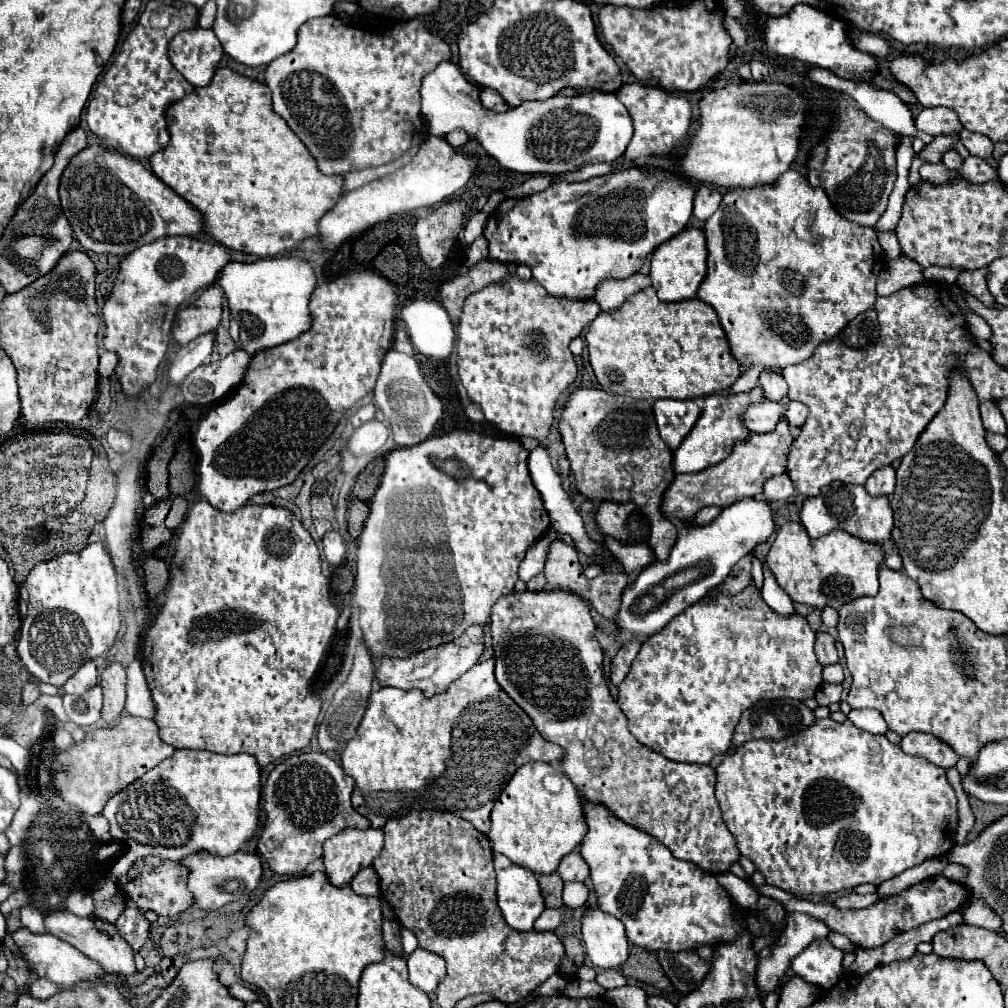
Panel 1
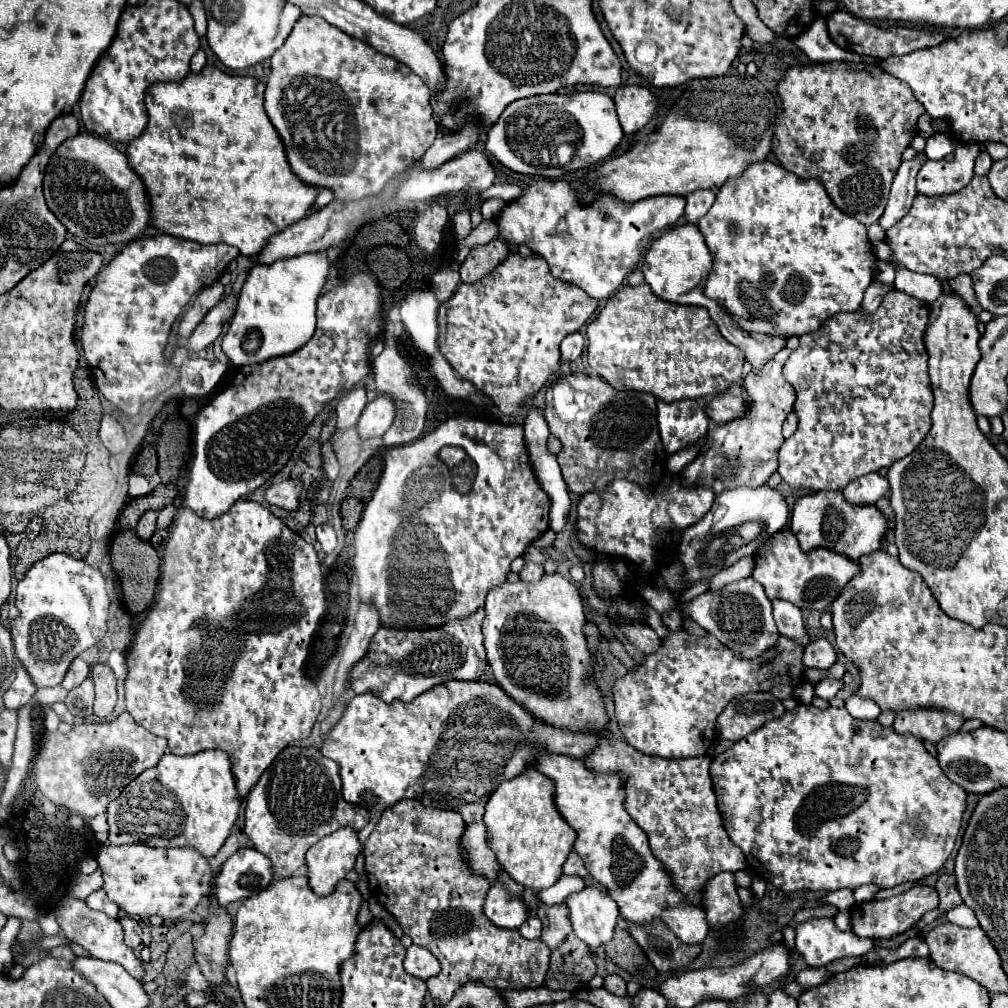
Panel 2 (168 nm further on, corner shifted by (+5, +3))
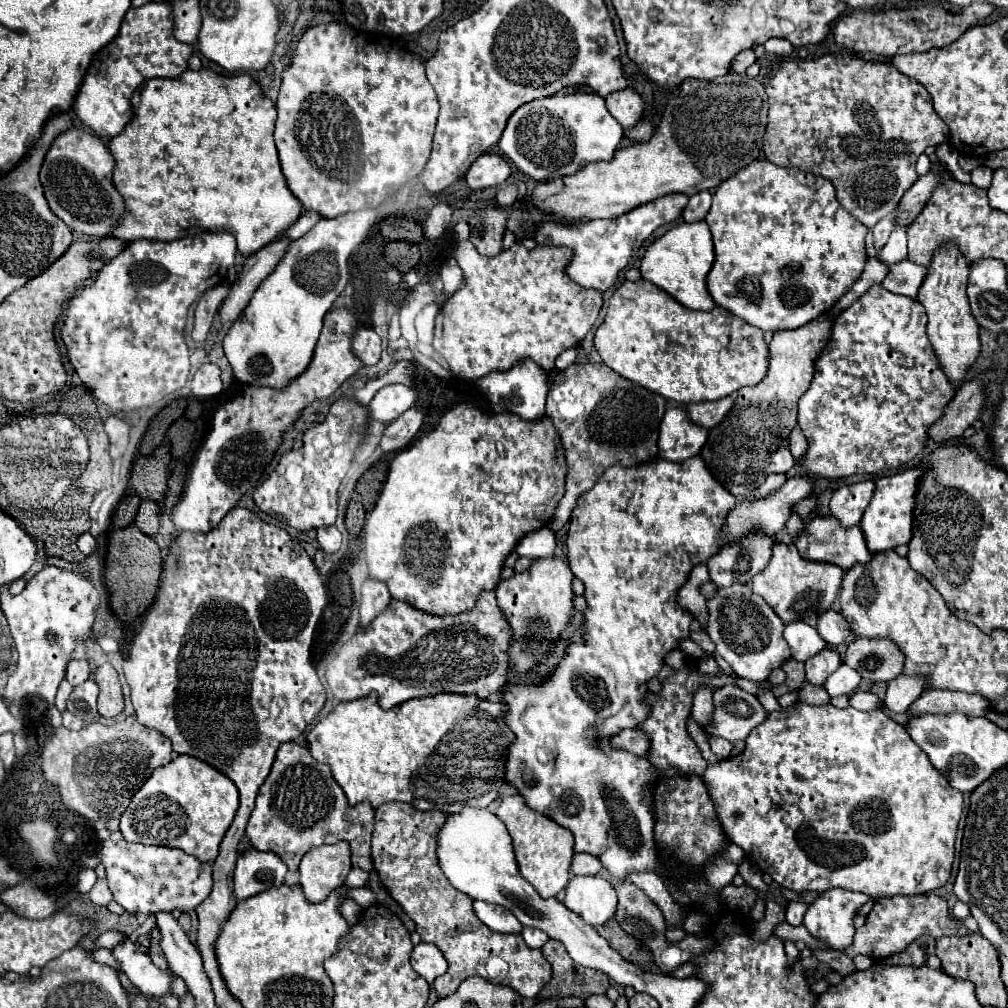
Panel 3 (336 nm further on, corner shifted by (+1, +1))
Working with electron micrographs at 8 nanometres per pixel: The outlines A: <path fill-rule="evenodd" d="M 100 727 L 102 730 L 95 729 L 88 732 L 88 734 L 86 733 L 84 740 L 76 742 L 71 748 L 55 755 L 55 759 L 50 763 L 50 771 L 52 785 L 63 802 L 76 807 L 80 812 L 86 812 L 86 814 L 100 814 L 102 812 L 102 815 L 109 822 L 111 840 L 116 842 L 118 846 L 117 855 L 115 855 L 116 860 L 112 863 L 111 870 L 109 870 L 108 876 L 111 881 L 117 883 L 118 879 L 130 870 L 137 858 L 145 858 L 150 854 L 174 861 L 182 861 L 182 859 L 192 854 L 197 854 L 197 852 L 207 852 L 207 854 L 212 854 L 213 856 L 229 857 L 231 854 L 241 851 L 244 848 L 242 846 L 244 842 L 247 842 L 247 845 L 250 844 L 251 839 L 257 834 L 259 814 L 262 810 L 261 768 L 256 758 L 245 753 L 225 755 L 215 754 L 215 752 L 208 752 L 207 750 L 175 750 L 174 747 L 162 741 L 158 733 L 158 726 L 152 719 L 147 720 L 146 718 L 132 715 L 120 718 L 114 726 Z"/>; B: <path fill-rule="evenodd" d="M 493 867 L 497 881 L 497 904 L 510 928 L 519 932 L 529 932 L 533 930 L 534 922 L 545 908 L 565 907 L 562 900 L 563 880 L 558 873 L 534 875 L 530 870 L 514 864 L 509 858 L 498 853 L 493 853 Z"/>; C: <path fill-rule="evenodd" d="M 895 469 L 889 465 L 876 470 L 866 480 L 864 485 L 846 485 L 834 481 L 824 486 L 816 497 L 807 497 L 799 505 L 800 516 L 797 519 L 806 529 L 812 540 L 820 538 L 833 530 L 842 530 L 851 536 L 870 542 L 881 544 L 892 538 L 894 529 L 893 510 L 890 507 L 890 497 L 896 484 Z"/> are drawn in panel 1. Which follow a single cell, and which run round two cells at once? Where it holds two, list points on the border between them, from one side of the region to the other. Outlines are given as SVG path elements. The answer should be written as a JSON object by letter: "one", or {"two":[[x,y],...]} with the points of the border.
{"A":{"two":[[175,750],[140,777],[120,789],[103,806],[102,812]]},"B":{"two":[[537,875],[539,892],[545,907]]},"C":{"two":[[864,485],[863,487],[872,495],[886,495],[889,498]]}}

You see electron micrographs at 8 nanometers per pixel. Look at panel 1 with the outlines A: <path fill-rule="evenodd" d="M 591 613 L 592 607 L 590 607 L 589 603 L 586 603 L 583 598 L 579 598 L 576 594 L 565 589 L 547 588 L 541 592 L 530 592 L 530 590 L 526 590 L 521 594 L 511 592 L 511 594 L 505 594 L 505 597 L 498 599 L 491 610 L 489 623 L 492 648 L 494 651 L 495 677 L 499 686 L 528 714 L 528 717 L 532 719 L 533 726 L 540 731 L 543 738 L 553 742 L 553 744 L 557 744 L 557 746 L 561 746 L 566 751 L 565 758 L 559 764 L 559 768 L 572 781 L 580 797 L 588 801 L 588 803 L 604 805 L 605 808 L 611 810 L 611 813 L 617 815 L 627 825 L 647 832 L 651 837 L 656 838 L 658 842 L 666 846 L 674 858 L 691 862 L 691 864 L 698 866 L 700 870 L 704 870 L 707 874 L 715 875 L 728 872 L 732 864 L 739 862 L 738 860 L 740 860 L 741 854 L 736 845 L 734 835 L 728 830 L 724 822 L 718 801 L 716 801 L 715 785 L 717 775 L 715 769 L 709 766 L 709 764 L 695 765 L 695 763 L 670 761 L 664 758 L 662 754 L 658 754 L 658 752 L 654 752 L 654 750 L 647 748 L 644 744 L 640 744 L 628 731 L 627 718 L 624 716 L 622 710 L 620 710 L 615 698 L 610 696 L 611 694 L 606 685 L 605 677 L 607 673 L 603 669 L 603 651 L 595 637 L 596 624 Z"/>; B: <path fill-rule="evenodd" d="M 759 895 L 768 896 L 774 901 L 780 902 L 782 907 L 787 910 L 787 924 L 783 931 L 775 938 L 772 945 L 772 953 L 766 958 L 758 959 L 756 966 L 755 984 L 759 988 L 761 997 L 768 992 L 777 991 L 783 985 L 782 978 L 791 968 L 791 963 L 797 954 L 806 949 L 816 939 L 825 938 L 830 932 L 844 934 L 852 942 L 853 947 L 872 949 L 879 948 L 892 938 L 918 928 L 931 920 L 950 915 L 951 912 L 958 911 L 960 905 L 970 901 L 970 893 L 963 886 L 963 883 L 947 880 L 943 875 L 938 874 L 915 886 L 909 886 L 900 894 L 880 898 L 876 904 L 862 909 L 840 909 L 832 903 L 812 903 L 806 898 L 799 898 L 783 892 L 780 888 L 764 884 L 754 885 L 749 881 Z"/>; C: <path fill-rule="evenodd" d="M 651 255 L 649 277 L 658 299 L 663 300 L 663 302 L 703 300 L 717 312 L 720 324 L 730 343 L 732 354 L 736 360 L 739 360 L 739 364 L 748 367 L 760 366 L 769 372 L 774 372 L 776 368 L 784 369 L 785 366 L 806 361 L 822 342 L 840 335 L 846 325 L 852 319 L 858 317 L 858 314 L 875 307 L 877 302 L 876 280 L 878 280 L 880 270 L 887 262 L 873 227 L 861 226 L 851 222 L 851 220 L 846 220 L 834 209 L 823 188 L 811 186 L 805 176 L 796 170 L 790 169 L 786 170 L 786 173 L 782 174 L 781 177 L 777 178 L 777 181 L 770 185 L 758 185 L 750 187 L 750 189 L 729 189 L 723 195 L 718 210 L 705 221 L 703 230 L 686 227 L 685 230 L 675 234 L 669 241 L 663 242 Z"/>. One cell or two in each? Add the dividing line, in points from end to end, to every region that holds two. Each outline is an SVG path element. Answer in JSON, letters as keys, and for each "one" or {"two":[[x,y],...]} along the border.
{"A":"one","B":{"two":[[788,914],[792,911],[805,912],[820,919],[831,931]]},"C":{"two":[[703,230],[707,249],[706,274],[698,286],[697,298]]}}

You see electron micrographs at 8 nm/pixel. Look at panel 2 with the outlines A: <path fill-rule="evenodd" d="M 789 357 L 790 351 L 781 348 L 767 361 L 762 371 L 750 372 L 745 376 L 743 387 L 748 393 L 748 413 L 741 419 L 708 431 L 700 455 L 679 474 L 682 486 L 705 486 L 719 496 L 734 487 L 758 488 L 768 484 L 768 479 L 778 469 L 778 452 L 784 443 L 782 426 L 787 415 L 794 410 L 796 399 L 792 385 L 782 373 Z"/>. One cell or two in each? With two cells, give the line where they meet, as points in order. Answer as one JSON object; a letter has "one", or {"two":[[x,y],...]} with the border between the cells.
{"A":"one"}

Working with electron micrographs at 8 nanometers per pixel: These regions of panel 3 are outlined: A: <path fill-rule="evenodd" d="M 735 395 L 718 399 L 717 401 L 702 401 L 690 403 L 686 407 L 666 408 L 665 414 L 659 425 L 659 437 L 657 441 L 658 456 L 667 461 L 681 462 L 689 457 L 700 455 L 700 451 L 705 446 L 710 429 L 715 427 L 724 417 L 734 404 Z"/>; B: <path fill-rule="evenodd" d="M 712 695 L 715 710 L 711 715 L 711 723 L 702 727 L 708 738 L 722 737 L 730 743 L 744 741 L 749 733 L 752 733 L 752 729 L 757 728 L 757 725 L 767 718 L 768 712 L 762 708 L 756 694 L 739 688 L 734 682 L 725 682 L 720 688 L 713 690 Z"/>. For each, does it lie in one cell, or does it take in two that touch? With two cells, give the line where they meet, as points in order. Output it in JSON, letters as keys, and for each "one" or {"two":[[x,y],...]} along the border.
{"A":{"two":[[685,407],[688,418],[694,424],[704,426],[709,430]]},"B":"one"}

